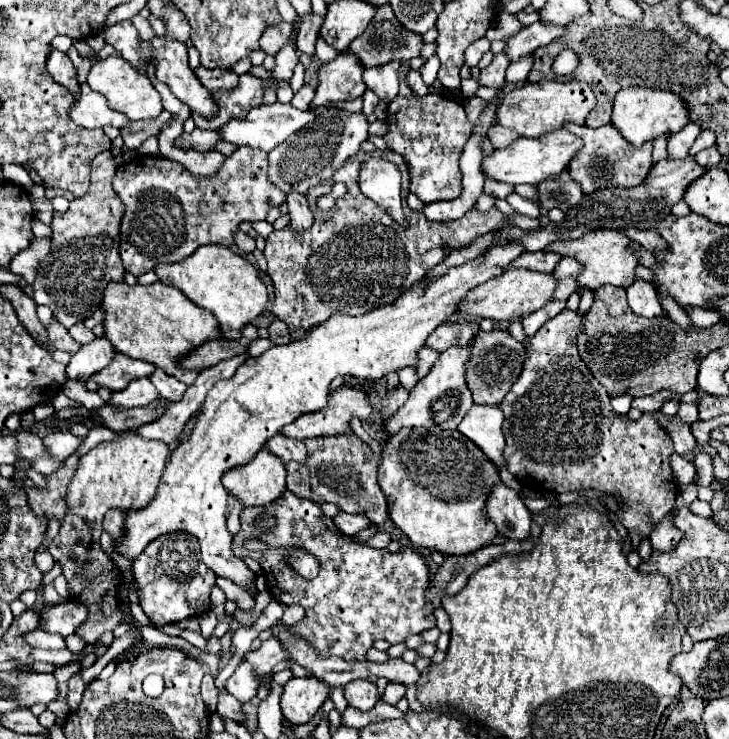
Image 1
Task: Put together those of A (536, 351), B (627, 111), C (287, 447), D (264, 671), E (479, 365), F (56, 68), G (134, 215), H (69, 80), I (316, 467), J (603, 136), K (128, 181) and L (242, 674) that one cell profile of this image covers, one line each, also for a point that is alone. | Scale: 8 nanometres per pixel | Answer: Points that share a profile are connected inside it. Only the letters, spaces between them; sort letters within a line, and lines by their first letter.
A
B
C
D
E
F H
G K
I
J
L

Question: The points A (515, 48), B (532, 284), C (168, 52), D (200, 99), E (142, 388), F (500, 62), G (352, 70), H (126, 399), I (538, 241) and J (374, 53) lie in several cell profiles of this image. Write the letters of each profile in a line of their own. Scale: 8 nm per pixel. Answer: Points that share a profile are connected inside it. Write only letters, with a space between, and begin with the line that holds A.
A
B
C D
E H
F
G
I
J

